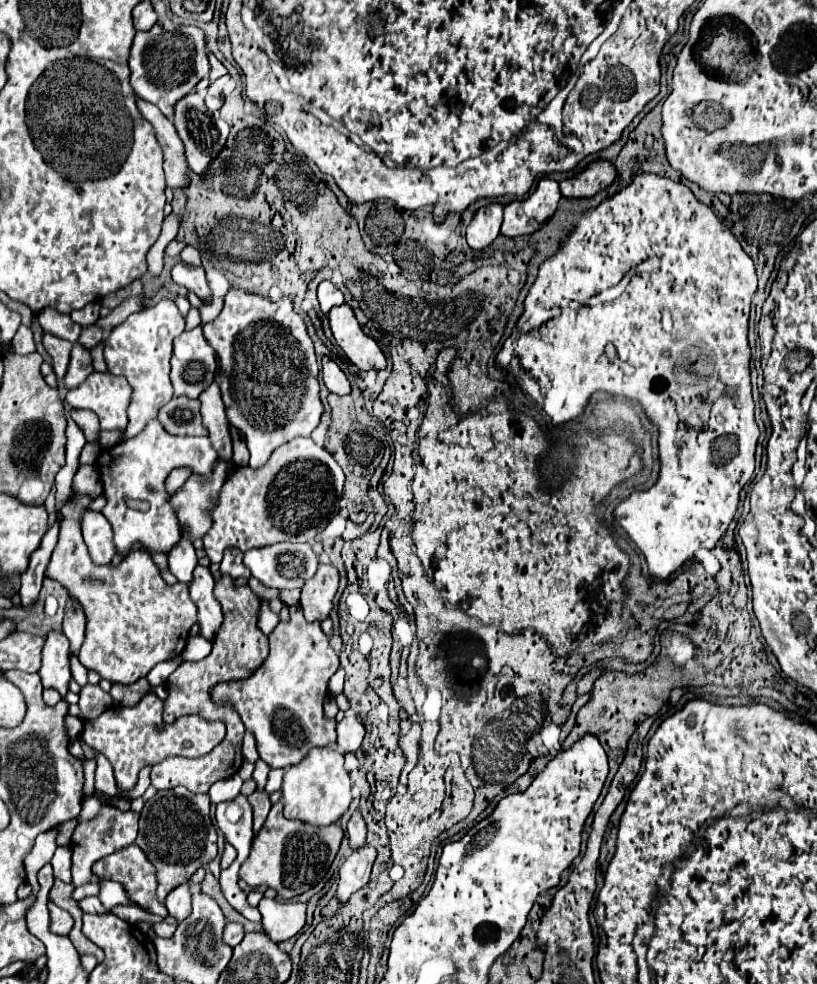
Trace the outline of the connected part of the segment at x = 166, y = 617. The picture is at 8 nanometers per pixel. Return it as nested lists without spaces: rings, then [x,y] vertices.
[[[87,496],[69,498],[65,502],[59,542],[45,576],[67,586],[85,610],[87,626],[81,652],[77,654],[79,662],[109,682],[133,684],[147,676],[155,664],[181,654],[181,644],[185,648],[187,632],[197,622],[197,608],[189,598],[189,584],[165,584],[159,576],[159,568],[143,550],[131,552],[117,566],[95,566],[79,526],[83,508],[89,502],[91,498]]]

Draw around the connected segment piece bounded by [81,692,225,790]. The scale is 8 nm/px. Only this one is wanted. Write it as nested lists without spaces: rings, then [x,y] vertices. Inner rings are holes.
[[[151,692],[135,708],[117,710],[117,706],[111,706],[101,716],[85,722],[81,740],[111,762],[119,788],[131,790],[137,784],[139,770],[147,764],[153,766],[167,756],[191,756],[191,758],[203,756],[223,740],[225,734],[223,722],[209,722],[201,714],[191,714],[179,718],[175,724],[165,724],[161,720],[161,710],[163,702]],[[155,724],[163,724],[163,730],[155,730]]]

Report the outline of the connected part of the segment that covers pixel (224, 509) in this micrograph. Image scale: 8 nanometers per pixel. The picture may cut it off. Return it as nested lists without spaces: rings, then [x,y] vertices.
[[[293,438],[291,442],[279,446],[269,462],[261,468],[251,466],[235,466],[231,476],[223,482],[219,494],[219,506],[213,510],[213,526],[203,536],[203,548],[211,562],[221,562],[225,548],[239,548],[247,552],[251,548],[269,546],[275,542],[309,542],[319,532],[325,530],[329,520],[339,512],[339,498],[343,492],[345,474],[335,458],[321,446],[317,446],[311,438]]]

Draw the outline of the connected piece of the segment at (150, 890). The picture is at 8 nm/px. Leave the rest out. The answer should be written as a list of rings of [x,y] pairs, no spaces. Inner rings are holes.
[[[131,844],[93,864],[93,874],[105,880],[119,882],[129,900],[149,914],[167,916],[167,908],[157,900],[155,866],[147,860],[137,844]]]

